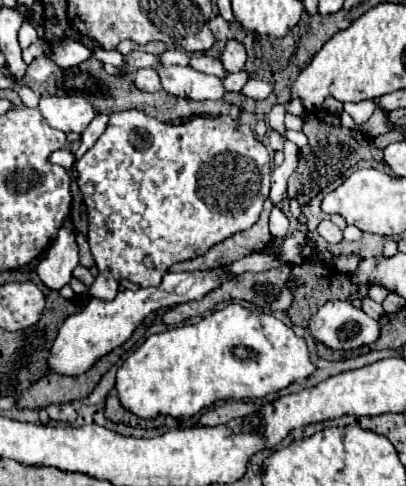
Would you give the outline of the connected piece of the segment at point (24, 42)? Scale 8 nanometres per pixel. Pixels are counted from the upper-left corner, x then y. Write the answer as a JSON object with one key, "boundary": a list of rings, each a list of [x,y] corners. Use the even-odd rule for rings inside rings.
{"boundary":[[[26,21],[26,23],[20,27],[20,31],[18,31],[20,47],[22,47],[22,49],[26,49],[26,47],[30,47],[36,39],[38,39],[38,37],[36,37],[36,29]]]}

